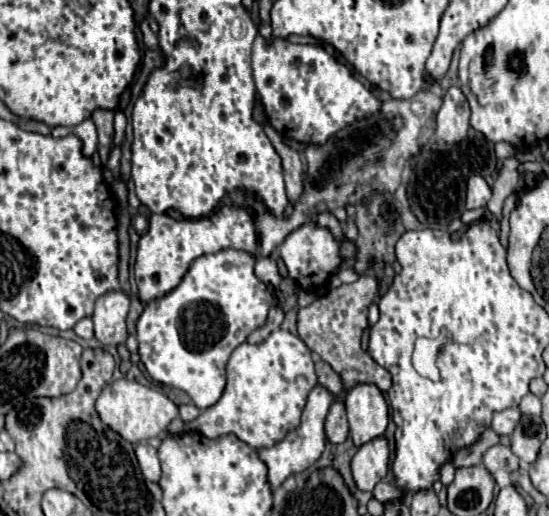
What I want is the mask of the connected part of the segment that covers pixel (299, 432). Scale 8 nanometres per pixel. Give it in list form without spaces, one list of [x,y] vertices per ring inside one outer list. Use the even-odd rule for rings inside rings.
[[[316,385],[310,395],[308,395],[308,403],[304,407],[304,413],[302,413],[302,423],[298,429],[290,431],[286,435],[284,441],[276,443],[274,447],[268,447],[268,449],[260,449],[260,459],[268,465],[268,481],[272,485],[272,489],[276,489],[278,485],[282,485],[282,481],[288,477],[288,475],[294,475],[294,473],[300,473],[304,469],[308,469],[324,451],[324,445],[326,445],[326,435],[324,435],[324,419],[328,415],[328,409],[334,401],[334,395],[324,389],[322,385]]]

